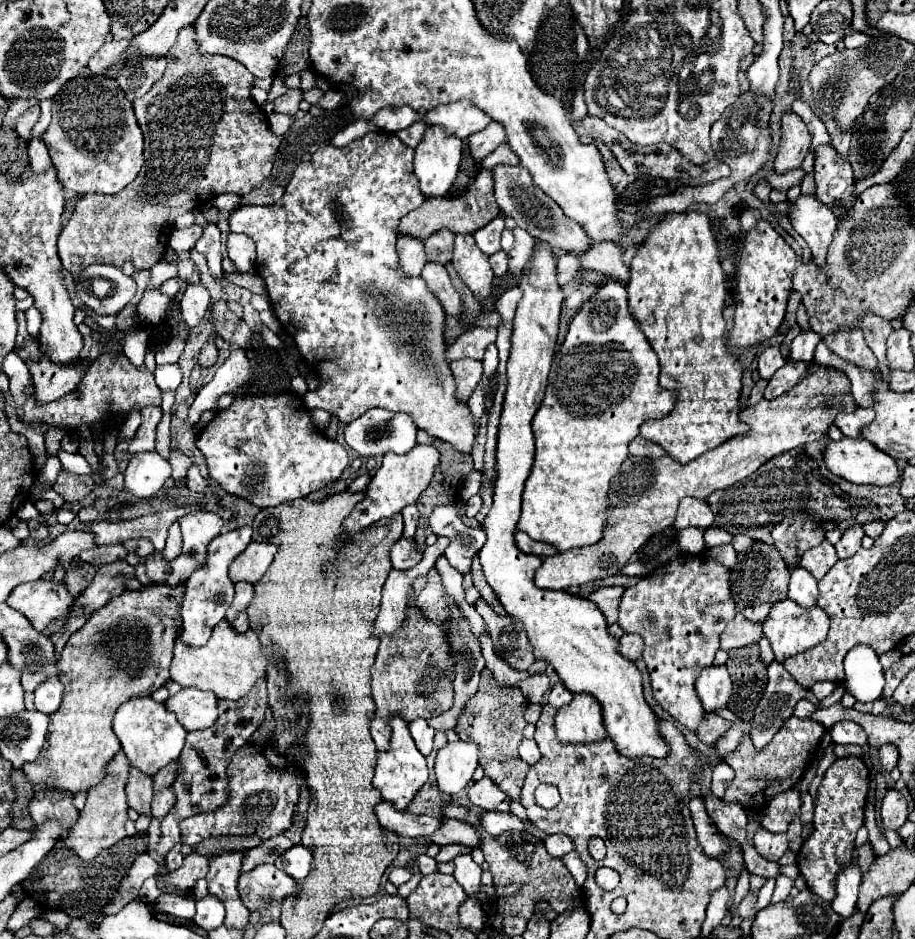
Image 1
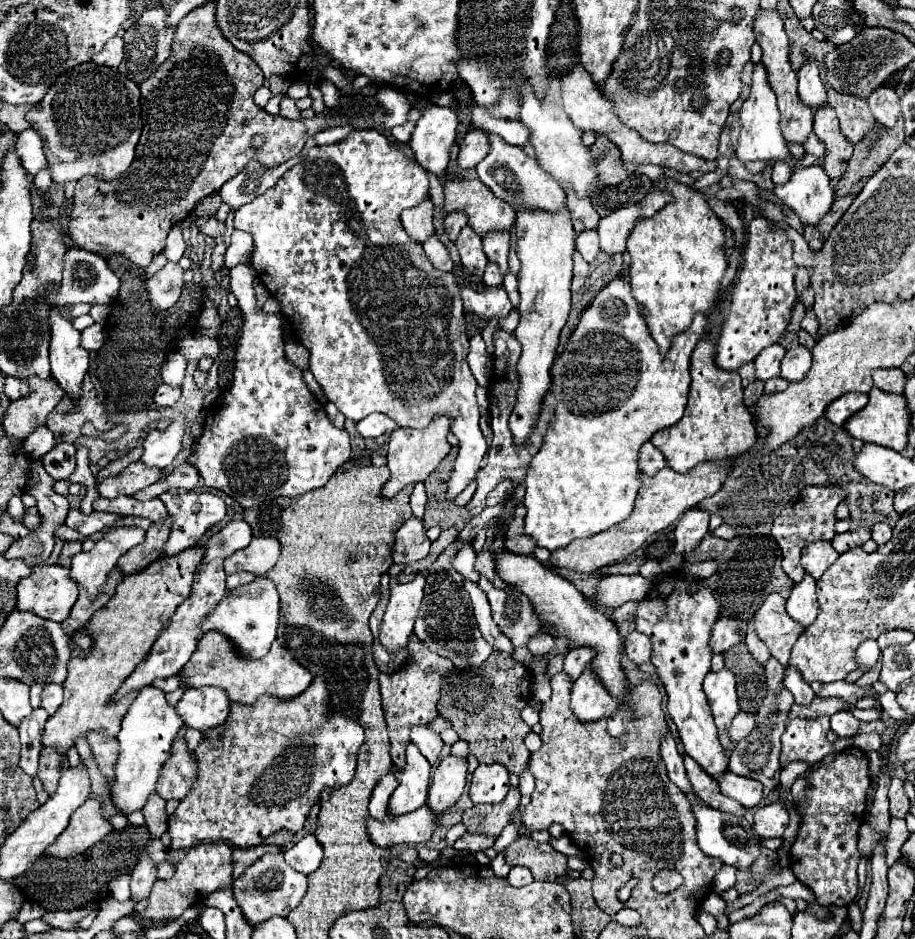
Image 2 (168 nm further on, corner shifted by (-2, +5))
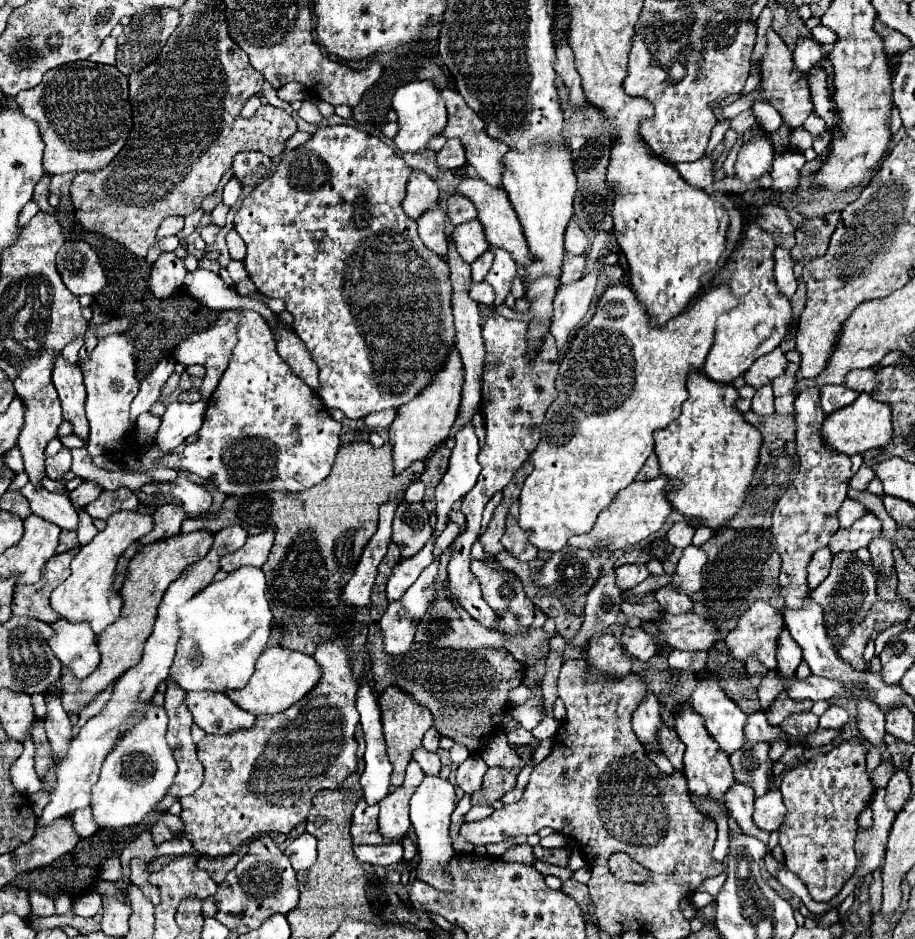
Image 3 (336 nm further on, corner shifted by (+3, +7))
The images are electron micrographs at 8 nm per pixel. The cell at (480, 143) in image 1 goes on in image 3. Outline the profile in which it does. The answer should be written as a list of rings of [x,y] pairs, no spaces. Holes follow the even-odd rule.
[[[456,138],[448,140],[444,144],[444,148],[436,154],[436,164],[438,164],[440,172],[462,168],[466,164],[466,156],[464,156],[464,148],[462,148],[460,140],[456,140]]]

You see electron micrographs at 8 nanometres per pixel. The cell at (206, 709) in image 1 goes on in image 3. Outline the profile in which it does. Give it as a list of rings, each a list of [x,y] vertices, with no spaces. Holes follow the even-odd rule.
[[[190,692],[186,704],[194,716],[194,722],[208,734],[232,734],[252,728],[256,716],[244,712],[226,694],[214,692]]]

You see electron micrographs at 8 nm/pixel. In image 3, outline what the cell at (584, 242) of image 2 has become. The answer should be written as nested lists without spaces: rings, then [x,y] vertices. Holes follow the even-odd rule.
[[[570,220],[568,228],[564,232],[564,250],[570,254],[584,254],[586,246],[588,246],[586,234],[580,230],[580,226],[574,220]]]

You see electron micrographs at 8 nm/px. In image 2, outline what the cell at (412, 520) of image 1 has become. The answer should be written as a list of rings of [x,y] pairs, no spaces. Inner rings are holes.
[[[415,486],[415,488],[413,488],[413,494],[411,494],[411,510],[413,510],[413,516],[419,518],[419,520],[423,518],[425,502],[427,502],[425,488],[423,488],[423,486]]]

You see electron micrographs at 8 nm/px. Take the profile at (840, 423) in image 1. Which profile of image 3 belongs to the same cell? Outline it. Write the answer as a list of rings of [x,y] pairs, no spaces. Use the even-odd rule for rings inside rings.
[[[822,386],[822,390],[820,390],[820,404],[822,404],[824,414],[844,408],[844,406],[852,404],[856,398],[858,398],[858,394],[846,386]]]

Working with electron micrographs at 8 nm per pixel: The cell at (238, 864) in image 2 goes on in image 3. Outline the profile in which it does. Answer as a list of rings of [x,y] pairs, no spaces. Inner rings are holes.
[[[238,848],[236,852],[232,852],[230,856],[224,856],[224,858],[220,858],[220,860],[200,858],[198,868],[200,868],[200,870],[206,870],[206,872],[210,874],[210,878],[212,878],[216,884],[220,884],[220,882],[226,878],[226,874],[238,864],[238,860],[240,860],[244,854],[246,854],[246,848]]]

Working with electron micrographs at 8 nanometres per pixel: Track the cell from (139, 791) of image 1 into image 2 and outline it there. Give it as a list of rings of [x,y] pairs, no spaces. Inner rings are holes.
[[[155,792],[147,798],[145,806],[141,808],[145,816],[145,824],[153,838],[161,838],[167,832],[167,814],[165,814],[165,800],[161,800]]]

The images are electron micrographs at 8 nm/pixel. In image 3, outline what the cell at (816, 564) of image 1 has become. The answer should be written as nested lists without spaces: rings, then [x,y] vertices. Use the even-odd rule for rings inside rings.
[[[820,548],[820,552],[812,556],[812,562],[808,564],[808,588],[810,590],[814,590],[828,576],[830,562],[832,562],[832,554],[828,548]]]

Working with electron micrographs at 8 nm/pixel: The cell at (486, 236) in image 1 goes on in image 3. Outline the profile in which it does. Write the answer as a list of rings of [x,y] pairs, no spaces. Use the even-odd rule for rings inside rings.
[[[490,248],[490,250],[494,252],[494,264],[484,282],[494,288],[496,294],[494,306],[502,306],[512,290],[512,280],[516,278],[516,262],[502,248]]]

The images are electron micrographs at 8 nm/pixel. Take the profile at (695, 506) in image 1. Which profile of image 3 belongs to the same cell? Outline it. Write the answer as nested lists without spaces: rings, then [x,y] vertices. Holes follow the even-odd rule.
[[[676,522],[676,524],[668,530],[668,534],[666,534],[668,542],[670,542],[672,546],[676,546],[676,548],[686,548],[686,546],[690,546],[690,544],[692,544],[692,536],[694,536],[694,526],[690,526],[690,524],[686,524],[686,522]]]

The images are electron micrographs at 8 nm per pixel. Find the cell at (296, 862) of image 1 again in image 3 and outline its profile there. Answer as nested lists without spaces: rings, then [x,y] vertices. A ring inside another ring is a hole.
[[[304,832],[302,836],[290,842],[290,846],[286,848],[286,856],[290,858],[296,872],[308,870],[316,862],[316,838]]]

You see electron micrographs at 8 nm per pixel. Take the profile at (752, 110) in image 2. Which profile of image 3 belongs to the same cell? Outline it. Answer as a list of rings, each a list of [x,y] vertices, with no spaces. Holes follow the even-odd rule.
[[[754,126],[752,132],[754,138],[740,148],[736,160],[736,176],[746,184],[758,182],[764,174],[768,174],[774,160],[774,150],[766,134],[758,126]]]

